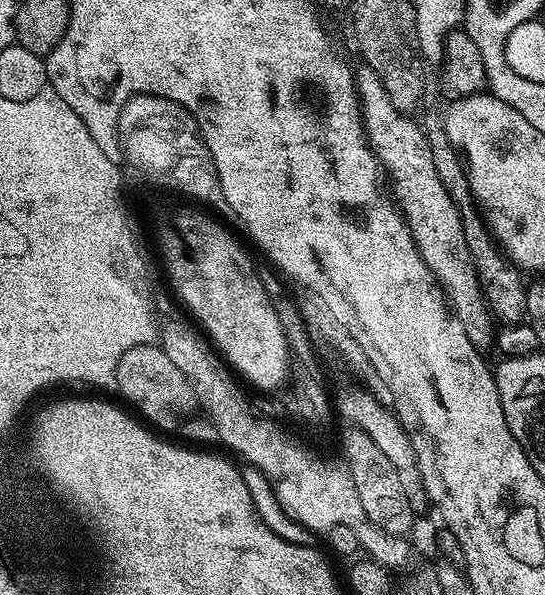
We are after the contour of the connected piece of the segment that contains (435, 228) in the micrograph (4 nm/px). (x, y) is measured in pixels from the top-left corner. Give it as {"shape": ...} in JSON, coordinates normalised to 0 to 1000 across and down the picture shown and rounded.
{"shape":[[[675,113],[657,114],[651,141],[655,163],[662,170],[662,207],[670,212],[677,247],[699,274],[717,329],[743,363],[769,429],[800,462],[802,477],[809,481],[826,519],[842,543],[850,543],[850,556],[857,556],[857,570],[877,590],[890,590],[908,573],[908,534],[890,506],[857,408],[850,402],[846,355],[833,345],[828,328],[820,328],[820,318],[806,308],[806,294],[798,289],[789,232],[780,232],[778,220],[750,198],[756,195],[727,183],[717,166],[710,166],[710,153],[703,153],[703,139],[695,139],[695,126],[688,126],[688,119]]]}

